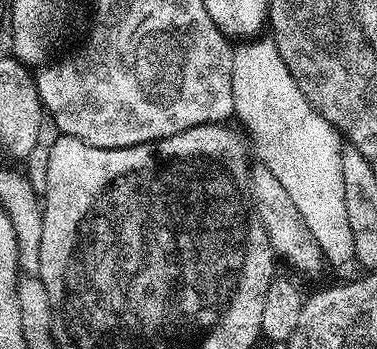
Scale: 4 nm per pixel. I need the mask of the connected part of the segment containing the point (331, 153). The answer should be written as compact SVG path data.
M251 39L248 40L246 43L239 43L234 46L233 52L231 54L231 58L233 59L233 107L235 108L234 116L236 118L239 117L239 121L241 124L244 125L245 128L247 128L247 133L246 136L249 138L251 136L251 141L253 144L255 144L255 153L258 158L258 160L264 165L265 167L269 167L269 171L273 171L273 175L277 175L278 181L281 183L281 187L285 187L285 191L289 191L289 199L293 199L293 203L297 203L297 211L301 211L301 219L305 219L305 225L309 227L309 231L313 231L313 237L317 239L317 243L321 247L324 256L326 257L326 260L328 262L331 261L335 265L343 265L346 263L348 260L349 262L354 258L354 245L353 245L353 232L350 230L350 223L348 220L348 212L346 211L345 207L345 188L344 188L344 180L342 178L342 155L343 155L343 150L345 148L344 142L341 140L341 134L338 133L332 127L332 125L327 122L327 120L320 114L314 107L309 103L309 99L305 99L305 95L301 95L301 87L297 87L297 83L293 79L293 75L289 75L289 67L285 67L285 59L281 59L281 55L277 51L277 47L275 46L274 40L271 39L266 39L267 41L263 41L264 39Z

